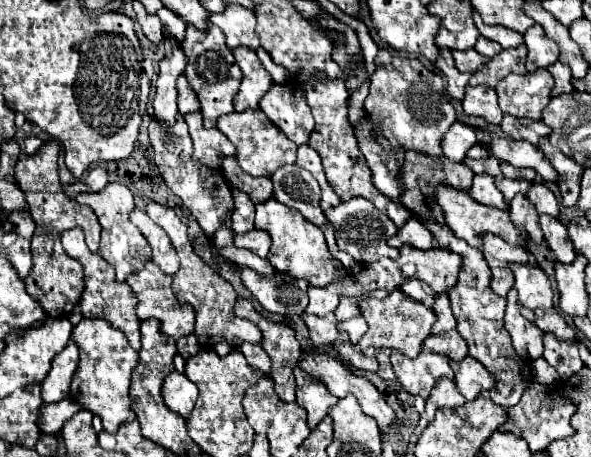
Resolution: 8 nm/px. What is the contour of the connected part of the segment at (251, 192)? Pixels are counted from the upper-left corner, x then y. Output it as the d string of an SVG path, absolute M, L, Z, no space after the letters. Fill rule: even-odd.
M223 163L221 167L225 179L231 183L231 187L237 187L239 191L245 191L253 203L263 203L273 195L273 187L271 187L271 179L269 177L253 177L249 173L245 173L243 169L239 169L237 165Z

